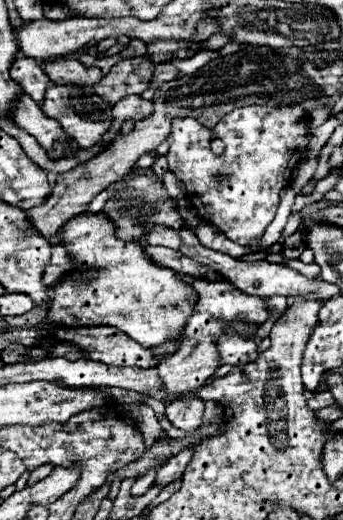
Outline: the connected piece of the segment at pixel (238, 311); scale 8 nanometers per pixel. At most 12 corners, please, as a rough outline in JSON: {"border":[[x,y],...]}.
{"border":[[182,277],[198,291],[194,313],[226,323],[260,325],[270,319],[264,297],[230,281]]}

